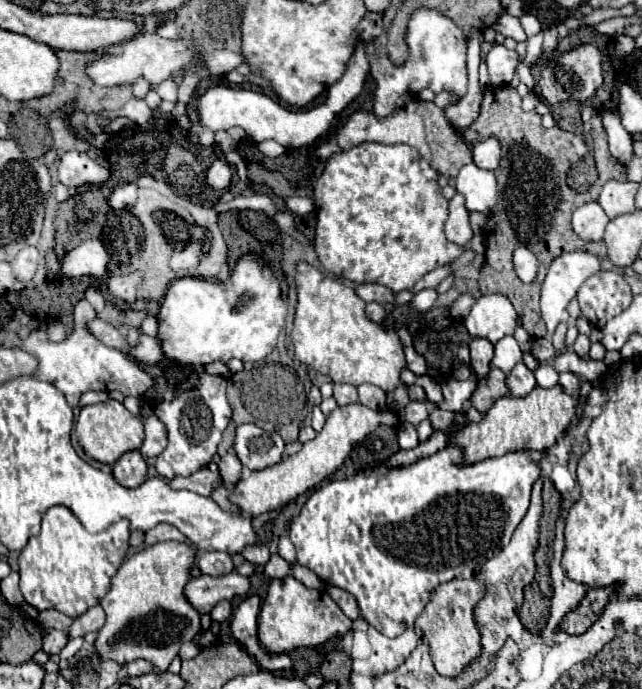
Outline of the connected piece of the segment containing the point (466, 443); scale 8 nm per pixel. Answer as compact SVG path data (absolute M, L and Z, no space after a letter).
M558 385L552 389L536 387L528 397L506 395L498 399L480 423L466 421L462 429L450 435L448 447L460 447L464 463L478 463L492 457L502 457L510 451L544 451L556 443L562 431L568 429L572 419L578 419L578 397L566 395Z

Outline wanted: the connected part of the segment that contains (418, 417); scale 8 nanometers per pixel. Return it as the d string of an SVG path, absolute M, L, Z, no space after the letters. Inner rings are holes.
M416 401L408 403L404 411L406 411L406 421L410 421L414 425L418 425L420 421L424 421L428 417L428 409L424 403L416 403Z

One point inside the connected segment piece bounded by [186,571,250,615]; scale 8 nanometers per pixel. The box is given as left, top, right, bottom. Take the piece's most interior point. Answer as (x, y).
(203, 592)

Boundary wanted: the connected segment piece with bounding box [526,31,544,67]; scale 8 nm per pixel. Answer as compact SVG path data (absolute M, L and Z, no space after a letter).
M540 31L540 33L536 33L534 37L530 37L528 41L526 41L526 45L528 45L528 55L526 55L526 65L530 67L532 63L534 63L534 59L538 57L538 53L540 53L540 47L542 47L542 39L544 39L544 33Z

